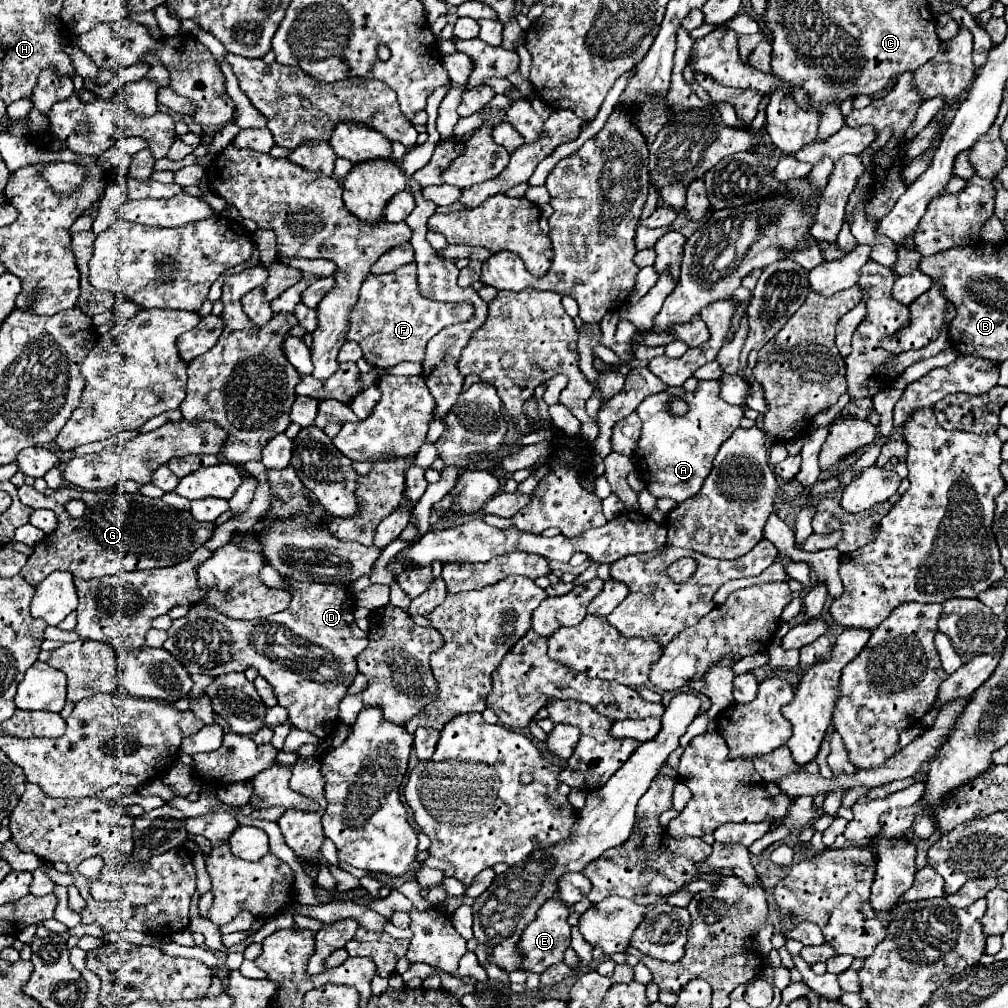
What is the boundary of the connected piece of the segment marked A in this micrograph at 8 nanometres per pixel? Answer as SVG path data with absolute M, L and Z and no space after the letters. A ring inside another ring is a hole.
M701 380L693 392L685 392L683 388L667 388L665 392L645 398L637 406L637 414L643 422L643 428L639 446L633 454L635 470L641 472L641 476L647 480L647 490L655 498L683 502L701 490L705 478L711 472L711 462L719 446L739 428L743 408L731 406L719 398L717 380ZM671 396L681 396L689 404L689 412L685 416L673 418L667 414L667 400Z

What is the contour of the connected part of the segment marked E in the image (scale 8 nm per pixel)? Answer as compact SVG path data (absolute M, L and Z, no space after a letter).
M551 898L541 906L541 910L537 912L537 918L523 930L517 944L517 950L521 952L521 958L523 958L521 970L541 974L545 968L563 962L563 954L571 942L571 926L567 924L567 916L569 916L569 908L557 898Z

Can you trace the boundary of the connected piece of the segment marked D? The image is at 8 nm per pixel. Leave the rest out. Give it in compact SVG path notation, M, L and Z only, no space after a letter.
M289 582L295 586L289 608L265 620L233 620L205 604L191 606L187 616L173 620L163 648L191 674L221 676L255 668L271 684L279 706L289 712L291 726L313 732L323 740L337 724L339 702L357 674L355 658L367 648L369 640L355 624L355 602L345 588Z

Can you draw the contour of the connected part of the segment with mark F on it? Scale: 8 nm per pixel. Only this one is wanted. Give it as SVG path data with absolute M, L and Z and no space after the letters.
M407 264L391 274L369 274L361 288L361 314L351 316L351 328L347 340L355 340L363 348L363 358L371 366L387 368L399 362L423 362L425 346L445 326L465 322L471 318L471 304L435 302L421 296L417 286L417 266Z

